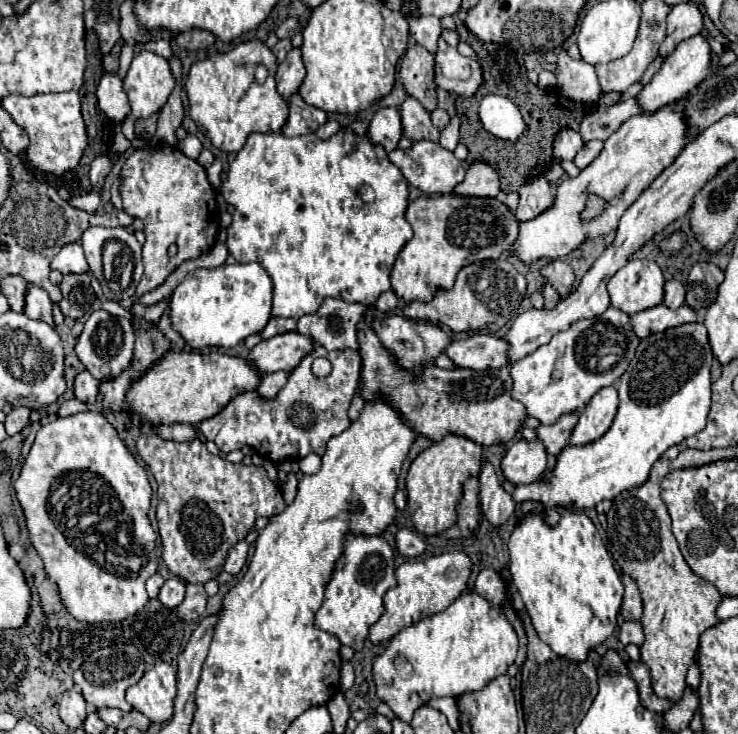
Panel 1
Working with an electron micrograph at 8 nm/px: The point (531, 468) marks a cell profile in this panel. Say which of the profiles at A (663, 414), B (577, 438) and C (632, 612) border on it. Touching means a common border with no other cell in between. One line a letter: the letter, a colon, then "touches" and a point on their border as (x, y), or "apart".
A: touches (535, 480)
B: apart
C: apart

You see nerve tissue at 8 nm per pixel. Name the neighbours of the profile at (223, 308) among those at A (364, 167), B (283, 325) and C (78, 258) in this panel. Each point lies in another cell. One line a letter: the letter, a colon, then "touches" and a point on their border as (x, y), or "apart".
A: touches (266, 272)
B: touches (265, 324)
C: apart

